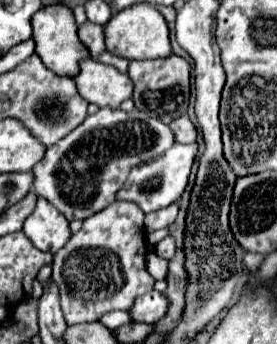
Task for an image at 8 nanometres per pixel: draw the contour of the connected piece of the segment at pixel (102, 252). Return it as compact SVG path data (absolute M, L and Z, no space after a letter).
M111 203L85 219L83 227L55 253L51 279L57 281L61 311L67 325L99 321L101 315L115 309L127 311L137 297L153 291L155 279L145 265L147 241L143 217L145 213L137 203Z

